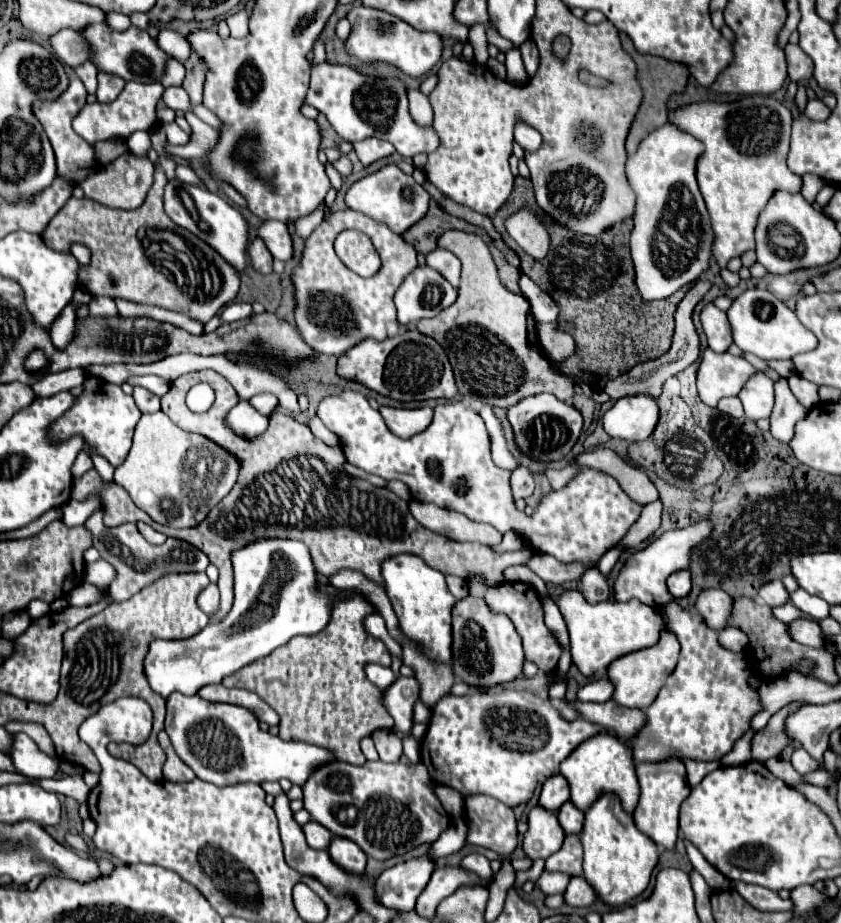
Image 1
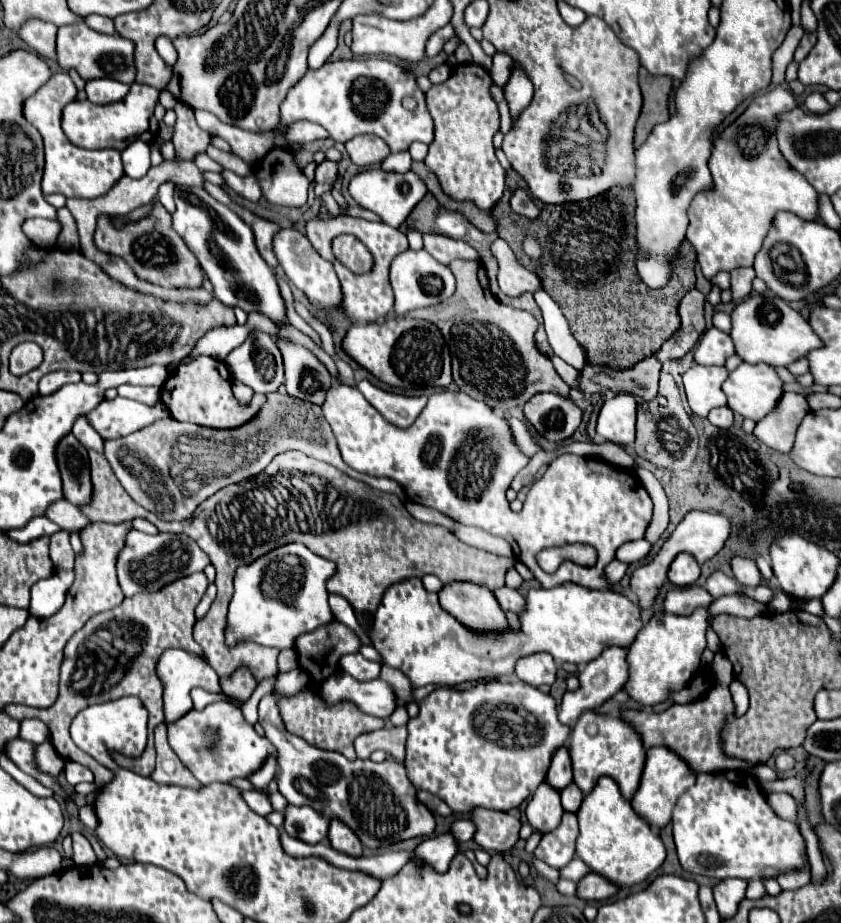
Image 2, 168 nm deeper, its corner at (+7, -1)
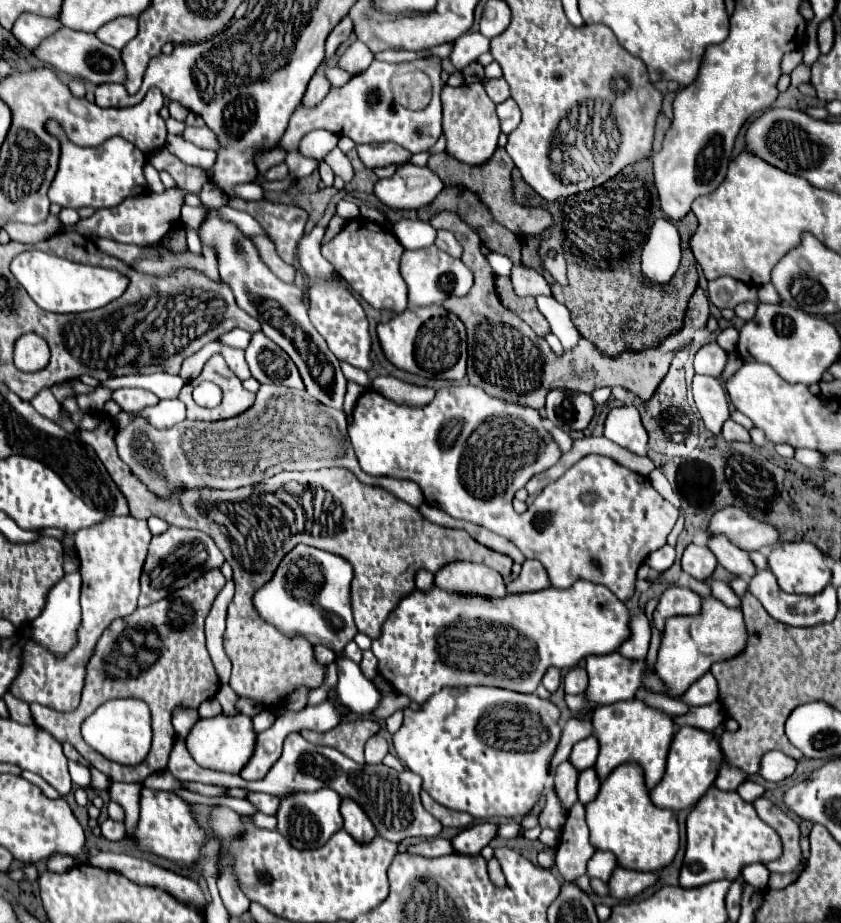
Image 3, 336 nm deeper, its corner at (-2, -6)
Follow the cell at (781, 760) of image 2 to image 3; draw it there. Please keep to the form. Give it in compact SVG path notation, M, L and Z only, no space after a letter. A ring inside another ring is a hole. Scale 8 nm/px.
M768 751L760 761L760 775L766 781L782 781L790 777L796 769L796 761L788 755L782 755L780 751Z

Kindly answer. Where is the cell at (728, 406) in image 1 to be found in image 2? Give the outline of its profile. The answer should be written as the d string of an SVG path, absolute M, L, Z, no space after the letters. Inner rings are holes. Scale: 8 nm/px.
M721 406L709 412L709 422L719 426L719 428L729 428L733 424L733 410L729 406Z

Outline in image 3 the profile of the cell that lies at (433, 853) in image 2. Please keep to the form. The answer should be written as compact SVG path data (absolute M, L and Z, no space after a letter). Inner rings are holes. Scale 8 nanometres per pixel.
M480 823L464 829L452 839L452 845L456 847L456 853L462 855L478 855L498 833L498 825L492 823Z

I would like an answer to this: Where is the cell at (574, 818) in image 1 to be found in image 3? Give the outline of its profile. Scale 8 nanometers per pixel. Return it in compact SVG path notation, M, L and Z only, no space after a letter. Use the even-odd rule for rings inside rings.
M592 767L584 769L578 777L578 797L580 797L580 803L586 805L588 801L592 801L598 793L598 787L600 787L600 779L596 779L596 771L592 771Z

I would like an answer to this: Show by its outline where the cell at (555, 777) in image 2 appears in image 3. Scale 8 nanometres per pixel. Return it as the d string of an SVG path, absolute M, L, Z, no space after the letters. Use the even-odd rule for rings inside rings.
M590 735L588 739L582 739L580 743L574 745L572 755L570 755L570 761L572 761L572 765L574 765L578 771L588 769L588 767L592 767L592 763L596 763L598 751L600 751L600 745L596 743L596 737Z

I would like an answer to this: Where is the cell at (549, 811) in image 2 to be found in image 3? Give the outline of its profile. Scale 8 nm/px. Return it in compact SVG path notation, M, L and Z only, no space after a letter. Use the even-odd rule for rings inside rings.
M570 761L560 763L558 769L556 769L556 775L554 775L554 787L556 787L556 793L560 795L562 805L564 805L566 809L570 809L570 807L578 801L576 781L578 781L578 771L576 771L576 767L572 767Z

